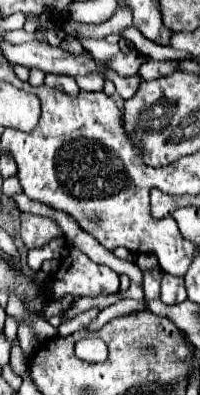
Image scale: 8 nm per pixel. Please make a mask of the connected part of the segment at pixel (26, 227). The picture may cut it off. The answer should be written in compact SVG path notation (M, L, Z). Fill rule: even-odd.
M20 214L20 235L28 250L42 248L54 238L64 238L64 232L56 224L56 220L38 214Z

